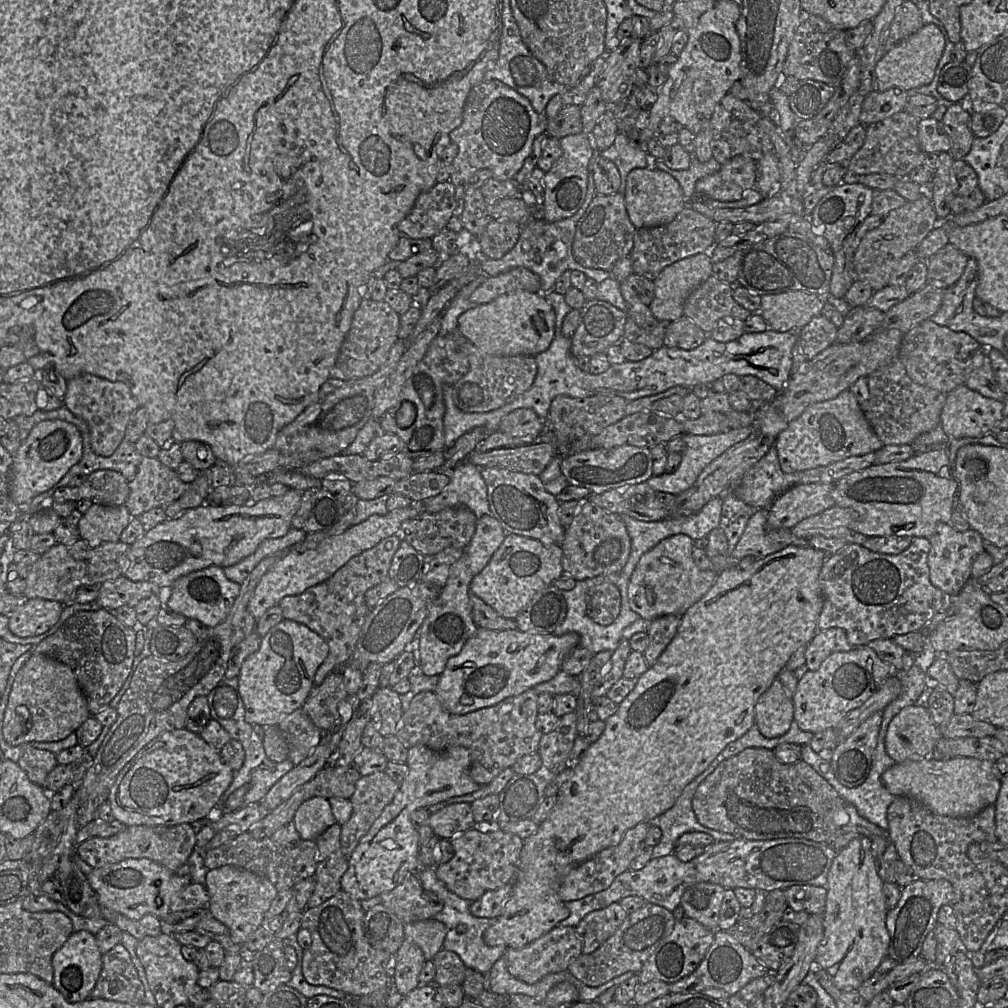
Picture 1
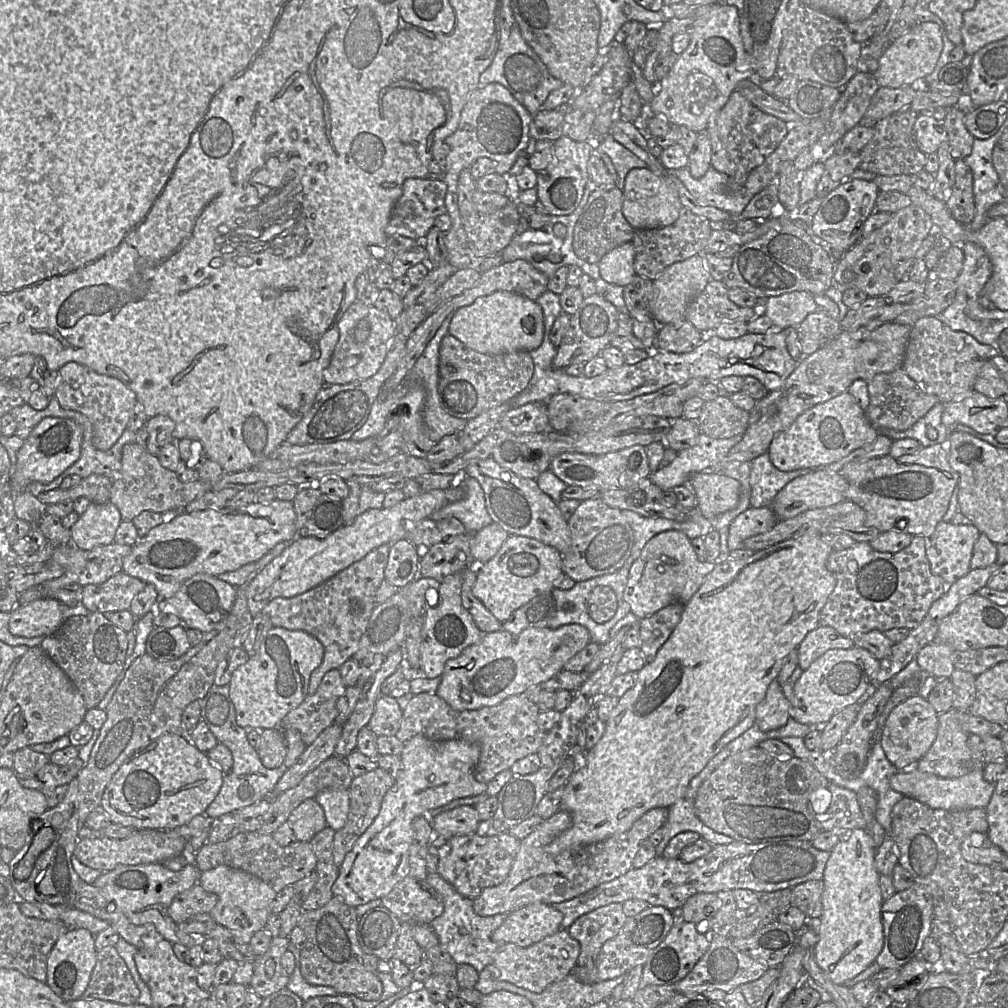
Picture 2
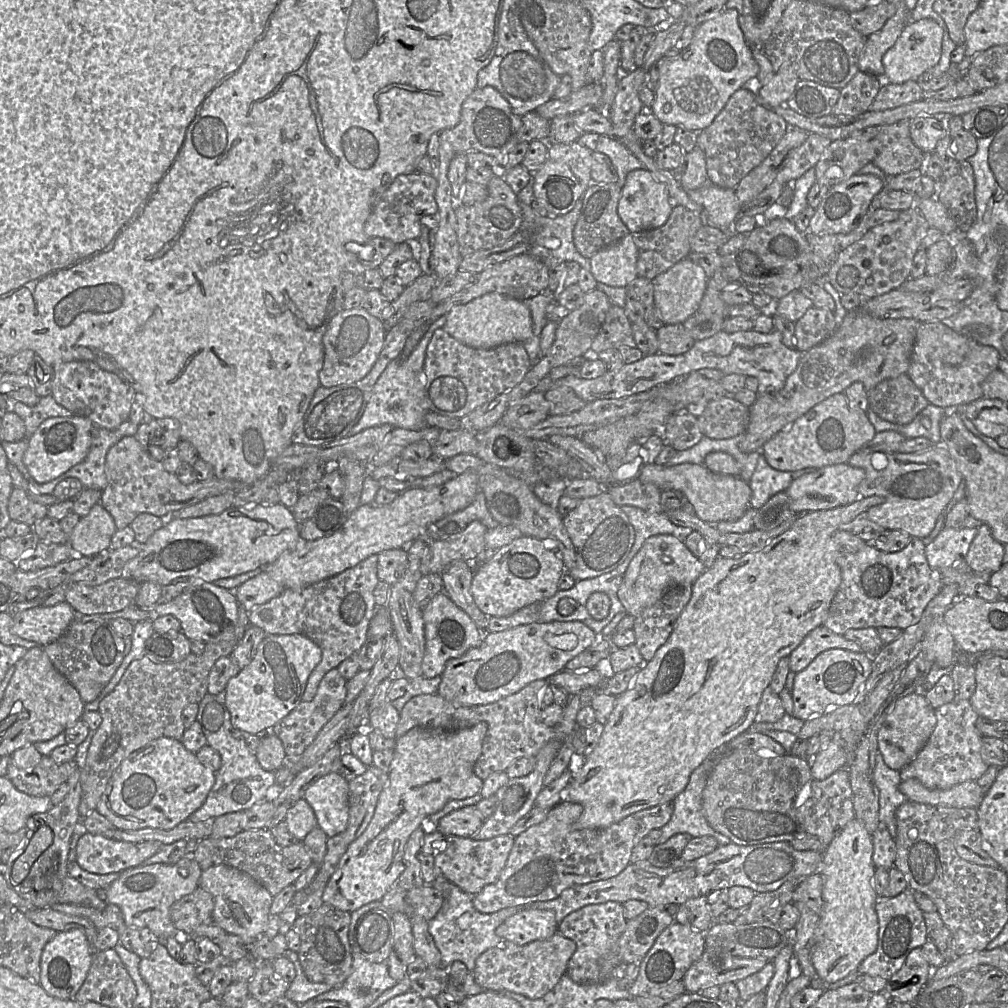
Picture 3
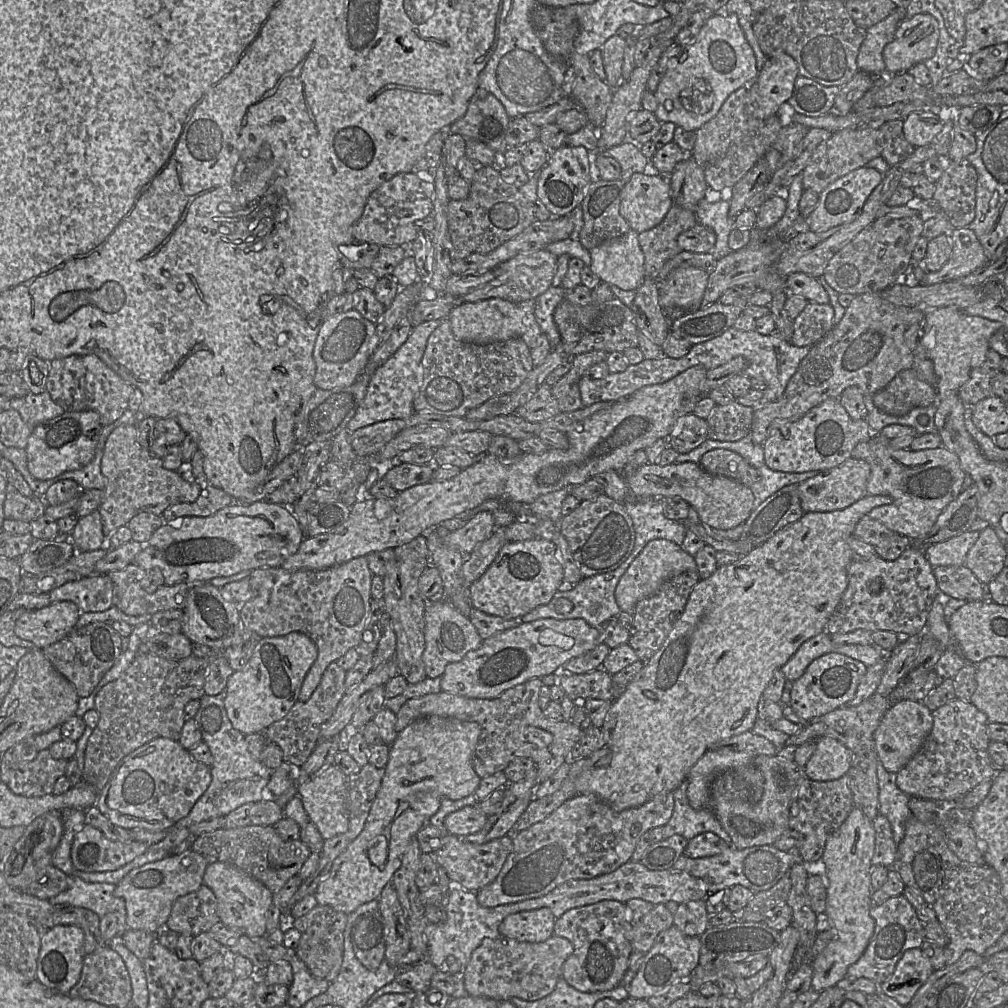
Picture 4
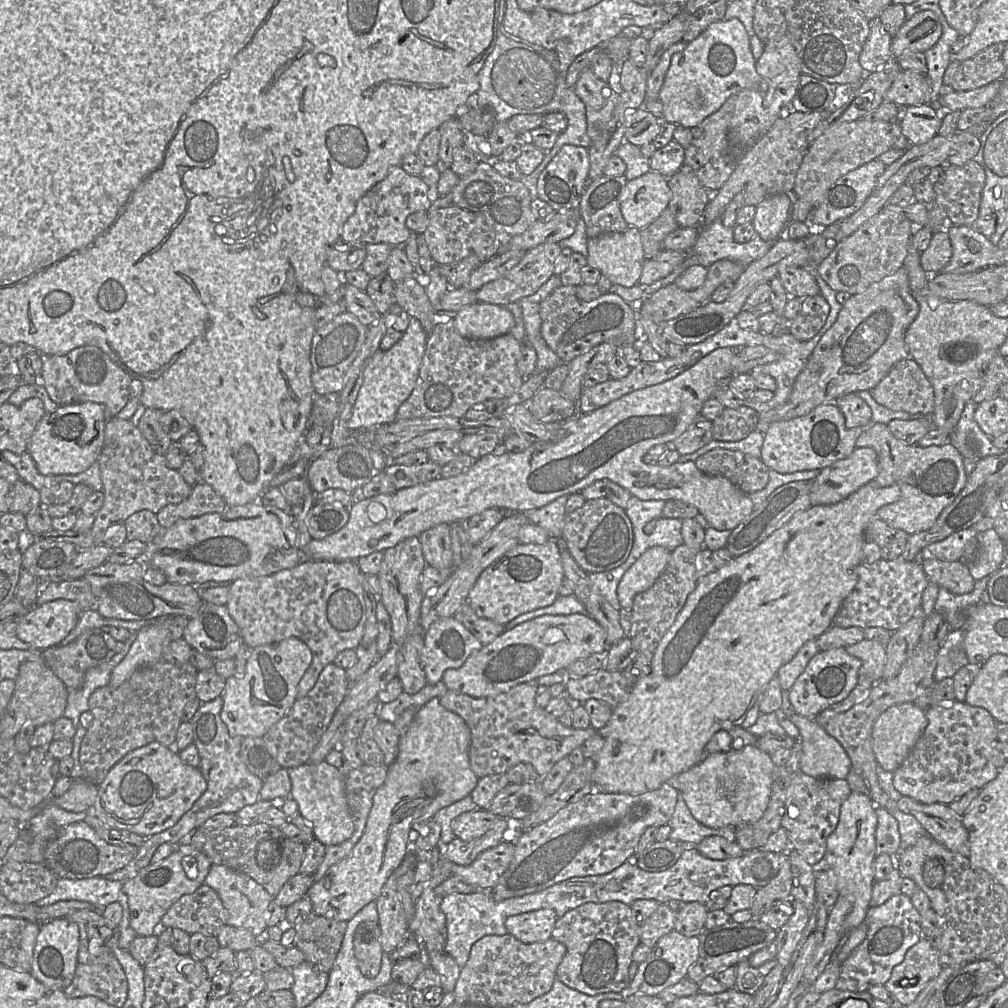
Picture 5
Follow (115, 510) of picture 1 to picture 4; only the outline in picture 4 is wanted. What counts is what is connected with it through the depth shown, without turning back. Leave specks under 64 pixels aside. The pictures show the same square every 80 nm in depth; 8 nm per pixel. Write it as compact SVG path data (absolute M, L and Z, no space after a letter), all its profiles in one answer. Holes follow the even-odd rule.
M98 510L80 517L73 531L70 541L76 551L94 551L106 546L106 537L103 533L101 515Z

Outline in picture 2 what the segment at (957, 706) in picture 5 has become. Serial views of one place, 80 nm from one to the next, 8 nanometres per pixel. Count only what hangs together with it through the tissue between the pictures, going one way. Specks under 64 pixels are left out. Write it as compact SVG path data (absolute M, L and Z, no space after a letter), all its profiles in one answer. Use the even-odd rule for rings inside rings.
M951 708L949 711L938 715L938 731L936 739L925 754L913 767L921 772L936 775L941 778L959 778L977 765L968 746L969 734L966 731L966 722L969 711L960 711Z

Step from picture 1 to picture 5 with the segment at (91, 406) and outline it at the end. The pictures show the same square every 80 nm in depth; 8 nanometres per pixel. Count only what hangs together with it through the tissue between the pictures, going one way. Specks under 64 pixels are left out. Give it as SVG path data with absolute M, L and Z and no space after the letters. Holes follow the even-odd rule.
M95 345L81 346L64 355L43 356L42 378L50 398L60 407L85 402L103 404L107 420L117 417L130 400L132 378Z

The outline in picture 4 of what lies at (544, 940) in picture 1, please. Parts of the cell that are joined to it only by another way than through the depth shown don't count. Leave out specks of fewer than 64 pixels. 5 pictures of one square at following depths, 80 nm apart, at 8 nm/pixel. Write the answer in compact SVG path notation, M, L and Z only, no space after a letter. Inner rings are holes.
M554 934L540 943L521 942L502 935L497 939L485 938L473 951L463 970L465 989L468 995L473 997L539 1000L553 992L562 976L562 967L573 950L573 944L569 940Z

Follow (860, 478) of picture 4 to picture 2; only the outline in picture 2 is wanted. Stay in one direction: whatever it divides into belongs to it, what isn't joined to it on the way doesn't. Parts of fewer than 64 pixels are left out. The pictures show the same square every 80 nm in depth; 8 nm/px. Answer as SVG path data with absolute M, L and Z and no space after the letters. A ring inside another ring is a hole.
M819 469L787 483L770 507L779 520L786 520L807 510L842 502L847 488L847 480L838 472Z

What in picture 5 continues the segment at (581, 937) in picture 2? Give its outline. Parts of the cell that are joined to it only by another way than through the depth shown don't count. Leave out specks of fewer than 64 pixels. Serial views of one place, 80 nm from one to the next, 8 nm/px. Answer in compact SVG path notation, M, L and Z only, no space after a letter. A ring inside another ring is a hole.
M619 901L582 904L557 919L551 939L566 947L556 970L556 977L566 986L589 996L627 991L632 955L640 943L639 925L630 905Z

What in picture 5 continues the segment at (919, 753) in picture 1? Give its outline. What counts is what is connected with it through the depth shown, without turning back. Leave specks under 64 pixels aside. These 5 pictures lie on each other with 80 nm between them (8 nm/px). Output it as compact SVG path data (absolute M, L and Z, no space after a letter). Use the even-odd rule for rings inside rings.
M912 702L902 703L888 708L876 720L872 730L872 747L877 763L884 770L897 770L915 746L928 724L925 710Z

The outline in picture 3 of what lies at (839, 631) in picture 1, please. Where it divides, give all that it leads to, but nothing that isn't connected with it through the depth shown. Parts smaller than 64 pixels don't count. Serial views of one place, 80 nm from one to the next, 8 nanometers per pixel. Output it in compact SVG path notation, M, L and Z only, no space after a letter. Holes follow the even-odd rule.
M820 625L810 631L802 642L789 655L790 671L799 673L804 670L820 653L829 649L843 649L852 652L863 652L861 646L847 640Z

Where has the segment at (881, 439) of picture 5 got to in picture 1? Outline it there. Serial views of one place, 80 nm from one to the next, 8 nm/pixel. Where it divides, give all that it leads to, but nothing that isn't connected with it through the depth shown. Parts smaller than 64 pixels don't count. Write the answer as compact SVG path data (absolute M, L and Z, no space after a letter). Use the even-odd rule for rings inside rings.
M947 446L915 453L912 457L886 464L873 464L861 471L842 477L835 483L833 499L839 507L852 508L857 512L855 530L867 537L905 533L912 537L930 538L938 523L950 523L953 514L953 499L958 481L953 475Z

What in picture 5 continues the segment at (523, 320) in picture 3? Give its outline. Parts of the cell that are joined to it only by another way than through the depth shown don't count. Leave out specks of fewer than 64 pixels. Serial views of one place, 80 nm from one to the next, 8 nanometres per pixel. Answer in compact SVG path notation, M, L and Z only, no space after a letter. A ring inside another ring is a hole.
M475 303L462 308L454 321L456 331L468 339L496 338L508 334L515 326L509 310L490 303Z

